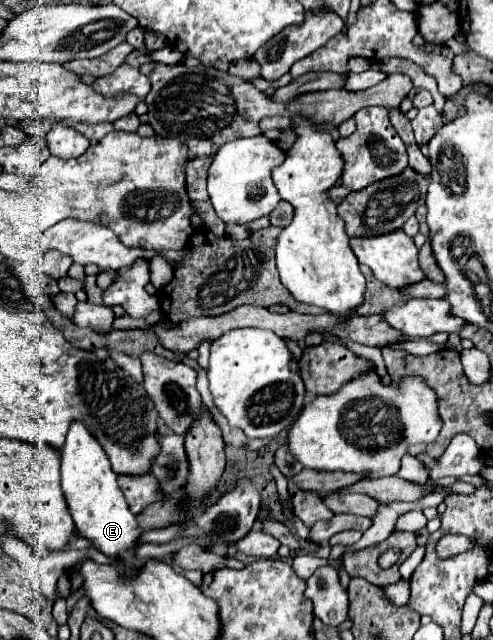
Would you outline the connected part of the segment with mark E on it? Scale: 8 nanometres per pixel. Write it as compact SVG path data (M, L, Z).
M72 421L66 441L62 445L62 491L72 513L76 531L90 539L98 551L108 557L124 557L132 559L132 547L136 545L142 529L136 523L134 513L130 513L126 499L118 487L116 473L110 469L110 461L102 445L92 437L92 433L84 427L82 421Z

